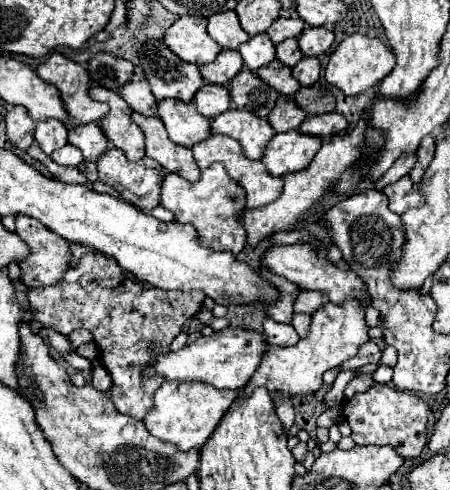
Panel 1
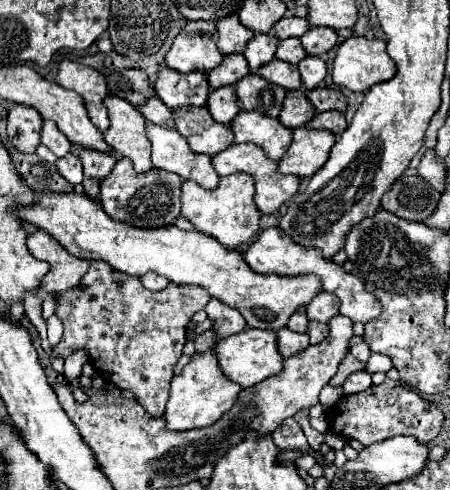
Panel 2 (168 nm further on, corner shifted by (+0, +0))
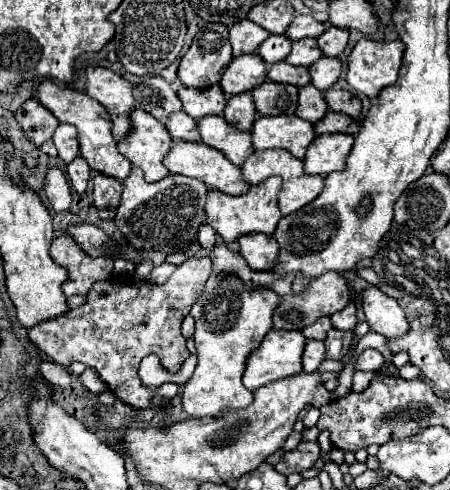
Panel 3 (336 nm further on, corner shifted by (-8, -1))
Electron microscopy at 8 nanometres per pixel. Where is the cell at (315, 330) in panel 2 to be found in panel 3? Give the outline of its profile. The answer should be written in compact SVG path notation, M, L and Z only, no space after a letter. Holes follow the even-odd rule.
M328 330L328 336L324 340L326 344L326 358L328 360L342 360L350 348L350 340L352 340L352 332L344 332L344 330Z

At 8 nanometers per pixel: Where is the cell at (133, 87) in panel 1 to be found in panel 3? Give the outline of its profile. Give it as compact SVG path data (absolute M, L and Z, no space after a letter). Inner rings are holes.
M174 112L172 116L168 116L168 120L164 122L166 130L170 132L170 136L174 140L186 140L186 142L196 142L200 140L198 130L196 130L196 120L192 120L186 112Z

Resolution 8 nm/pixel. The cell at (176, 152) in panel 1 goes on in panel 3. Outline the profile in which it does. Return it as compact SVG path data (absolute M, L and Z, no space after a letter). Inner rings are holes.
M174 140L170 152L164 158L164 166L172 172L172 174L182 174L182 176L190 176L196 178L204 184L208 184L210 188L216 188L224 194L244 194L248 190L248 184L242 180L240 176L240 168L236 168L222 152L218 152L216 148L206 146L204 142L180 142Z

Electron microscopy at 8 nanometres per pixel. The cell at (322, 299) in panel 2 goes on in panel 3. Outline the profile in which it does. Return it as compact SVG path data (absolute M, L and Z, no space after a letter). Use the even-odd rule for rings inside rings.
M348 302L344 310L334 312L330 316L330 322L338 330L354 330L354 326L356 326L356 304Z

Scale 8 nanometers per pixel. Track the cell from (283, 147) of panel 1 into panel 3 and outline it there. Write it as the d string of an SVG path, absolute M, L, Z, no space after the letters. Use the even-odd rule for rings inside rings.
M348 134L316 136L306 150L304 172L326 176L332 170L342 170L352 144L354 144L354 138Z

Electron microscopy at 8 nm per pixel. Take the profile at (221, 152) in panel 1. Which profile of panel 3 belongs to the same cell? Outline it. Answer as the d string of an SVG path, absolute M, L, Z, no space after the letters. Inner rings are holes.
M254 150L248 156L248 160L240 166L240 172L242 172L242 178L248 184L258 184L258 182L266 180L268 176L280 176L282 178L282 186L280 186L280 192L278 192L278 208L280 208L282 216L288 216L288 214L300 210L310 200L314 200L320 194L322 186L324 186L324 178L322 176L304 174L302 164L304 162L298 160L296 156L292 156L288 150Z

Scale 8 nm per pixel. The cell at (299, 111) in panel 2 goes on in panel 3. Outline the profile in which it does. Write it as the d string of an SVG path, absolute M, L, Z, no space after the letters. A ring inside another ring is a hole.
M312 84L304 86L298 90L298 108L296 108L296 116L316 124L324 114L328 112L328 104L324 100L324 94L314 88Z

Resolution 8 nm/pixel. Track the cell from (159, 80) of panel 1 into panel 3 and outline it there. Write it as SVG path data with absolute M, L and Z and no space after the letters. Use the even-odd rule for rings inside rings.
M218 84L208 88L182 86L178 90L178 98L182 100L184 112L196 120L208 114L222 114L226 104L226 96Z

